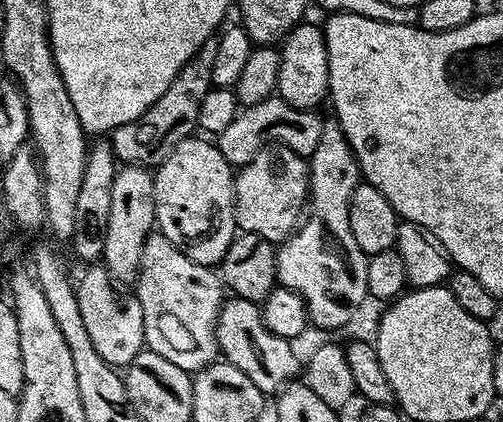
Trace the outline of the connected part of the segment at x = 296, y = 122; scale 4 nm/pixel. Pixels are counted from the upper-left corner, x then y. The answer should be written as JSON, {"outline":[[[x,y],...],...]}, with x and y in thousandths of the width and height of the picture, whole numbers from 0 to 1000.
{"outline":[[[541,230],[501,254],[483,254],[455,296],[431,325],[435,358],[461,398],[483,396],[517,353],[541,339],[561,339],[592,367],[616,372],[638,334],[644,275],[632,261],[600,263],[575,249],[565,235]]]}

